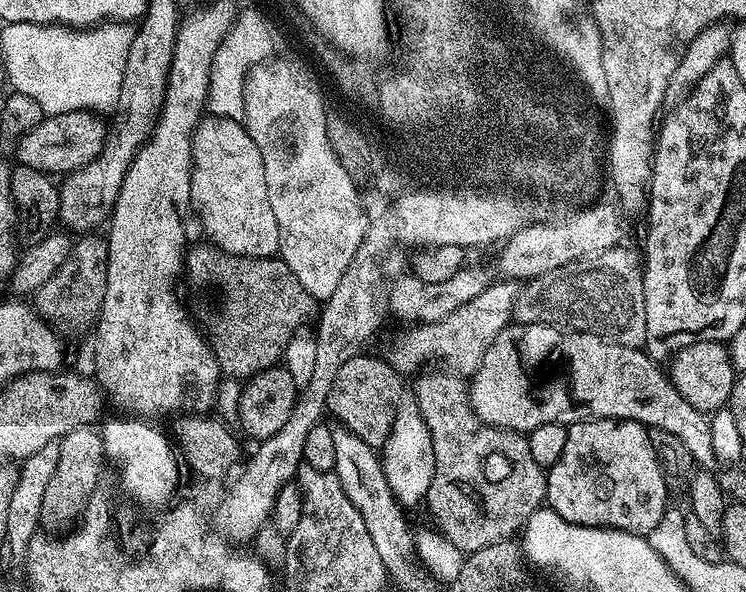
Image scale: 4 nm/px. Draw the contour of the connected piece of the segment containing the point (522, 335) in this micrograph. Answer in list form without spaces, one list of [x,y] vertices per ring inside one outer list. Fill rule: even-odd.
[[[509,323],[500,331],[483,354],[483,362],[470,378],[468,401],[475,414],[484,424],[496,428],[510,429],[527,434],[538,426],[550,422],[575,424],[580,420],[614,419],[638,421],[644,427],[662,428],[671,432],[692,452],[693,461],[700,466],[716,464],[711,421],[705,413],[691,406],[690,402],[678,394],[671,377],[650,360],[643,349],[612,343],[603,336],[589,332],[566,333],[563,329],[548,324]]]

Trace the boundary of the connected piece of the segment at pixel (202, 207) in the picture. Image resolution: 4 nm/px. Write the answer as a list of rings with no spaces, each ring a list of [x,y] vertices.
[[[205,115],[192,134],[192,199],[200,224],[209,241],[224,252],[235,256],[259,256],[272,258],[280,251],[278,218],[270,210],[270,198],[266,190],[266,170],[262,166],[262,154],[254,146],[254,138],[245,130],[240,120],[230,117]]]

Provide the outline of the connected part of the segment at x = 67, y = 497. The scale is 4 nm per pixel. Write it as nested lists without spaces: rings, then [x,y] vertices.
[[[85,426],[70,430],[59,441],[59,446],[58,467],[46,486],[45,497],[42,498],[40,522],[43,531],[48,534],[67,533],[83,517],[89,502],[97,495],[96,483],[104,472],[104,464],[106,468],[104,438],[95,427]]]

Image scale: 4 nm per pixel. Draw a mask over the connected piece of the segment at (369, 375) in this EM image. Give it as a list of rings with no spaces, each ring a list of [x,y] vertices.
[[[357,354],[349,361],[343,362],[338,370],[334,384],[330,387],[327,411],[337,416],[339,423],[351,431],[362,442],[369,444],[372,440],[383,443],[391,432],[395,410],[402,395],[400,389],[401,373],[397,372],[387,359],[376,356]]]

